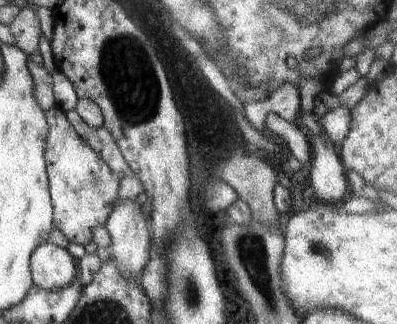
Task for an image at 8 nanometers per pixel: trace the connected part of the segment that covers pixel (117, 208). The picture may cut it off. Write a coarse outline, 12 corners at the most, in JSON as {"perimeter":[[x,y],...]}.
{"perimeter":[[124,197],[104,225],[110,257],[138,283],[151,237],[137,200]]}

